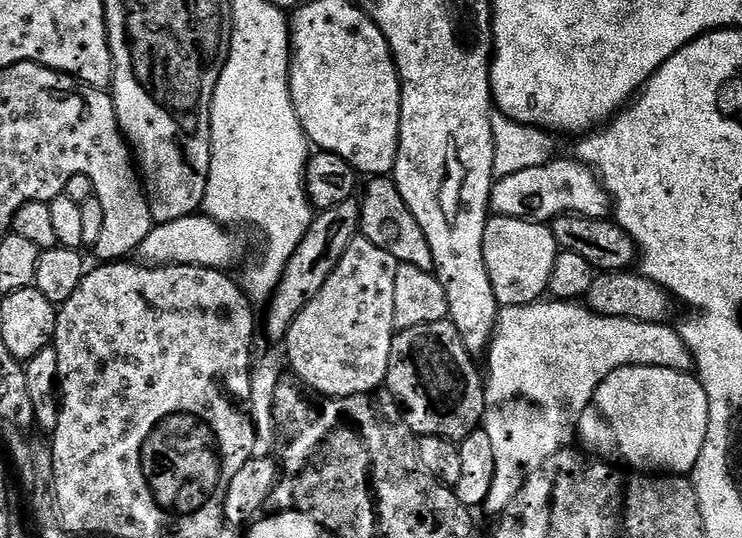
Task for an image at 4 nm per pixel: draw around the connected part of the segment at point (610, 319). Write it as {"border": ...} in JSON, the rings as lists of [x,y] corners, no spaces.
{"border":[[[549,299],[548,304],[537,302],[534,304],[523,304],[521,308],[501,307],[496,317],[496,328],[492,332],[492,342],[486,349],[488,356],[488,372],[486,368],[486,383],[484,385],[484,418],[482,421],[482,430],[490,434],[490,443],[494,448],[494,482],[490,485],[490,494],[486,494],[486,502],[482,505],[483,511],[488,511],[492,518],[499,517],[501,512],[505,512],[510,506],[510,502],[522,490],[526,478],[546,458],[554,454],[565,451],[569,447],[571,440],[575,441],[578,436],[578,425],[586,406],[594,398],[598,386],[614,370],[619,368],[629,368],[630,366],[658,366],[659,368],[669,368],[679,372],[688,372],[693,367],[692,355],[690,350],[684,345],[683,338],[680,337],[679,331],[674,328],[668,328],[667,323],[651,324],[641,320],[631,320],[630,318],[618,318],[617,316],[599,316],[591,308],[580,302],[565,302],[563,300]]]}

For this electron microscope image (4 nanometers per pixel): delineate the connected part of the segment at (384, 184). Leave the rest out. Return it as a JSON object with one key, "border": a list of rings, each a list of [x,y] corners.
{"border":[[[372,178],[367,183],[368,185],[365,188],[363,185],[362,199],[360,200],[360,232],[362,233],[363,239],[369,240],[374,246],[378,246],[382,250],[386,250],[400,264],[413,264],[415,268],[431,269],[432,251],[426,242],[422,226],[418,226],[414,214],[410,214],[410,210],[398,190],[395,179]]]}

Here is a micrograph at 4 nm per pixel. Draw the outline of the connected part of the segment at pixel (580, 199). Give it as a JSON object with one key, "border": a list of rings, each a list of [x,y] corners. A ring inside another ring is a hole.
{"border":[[[560,159],[534,170],[499,177],[492,185],[491,211],[497,216],[533,222],[551,222],[571,212],[591,220],[605,219],[610,212],[610,200],[603,187],[579,163]]]}

